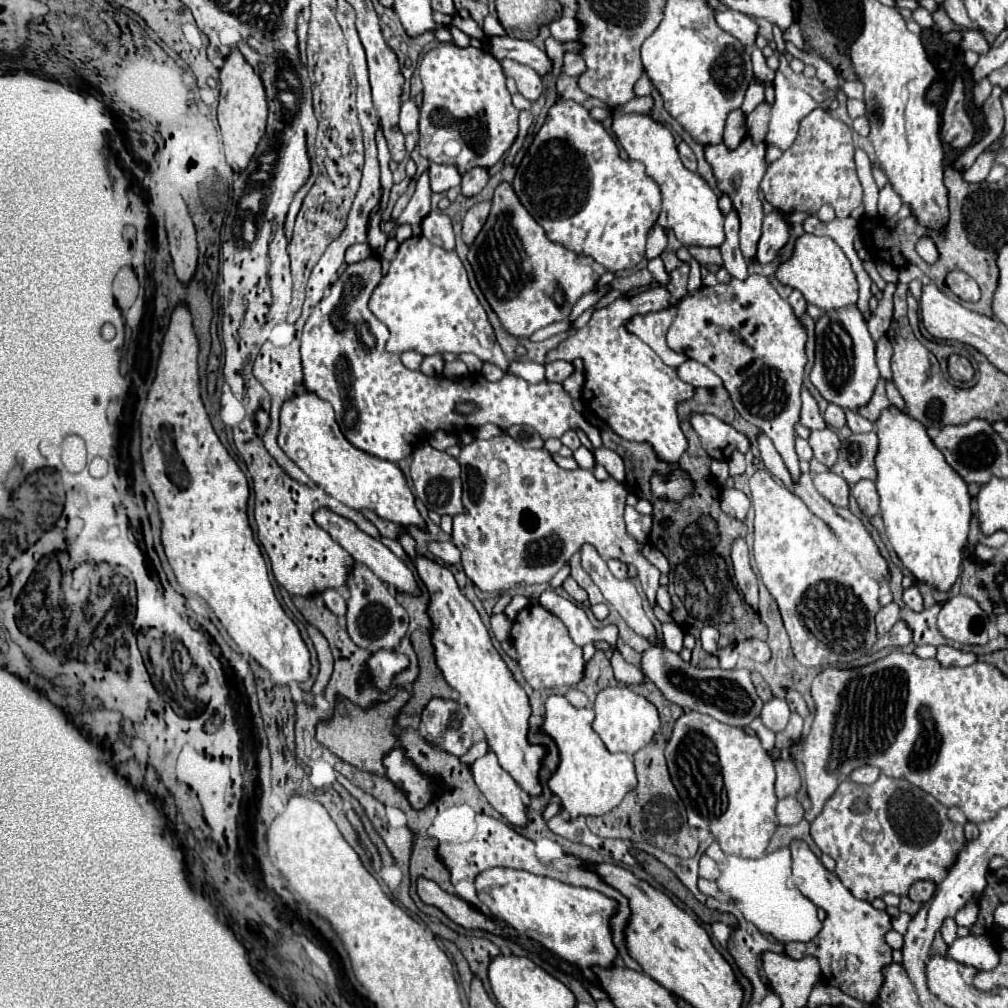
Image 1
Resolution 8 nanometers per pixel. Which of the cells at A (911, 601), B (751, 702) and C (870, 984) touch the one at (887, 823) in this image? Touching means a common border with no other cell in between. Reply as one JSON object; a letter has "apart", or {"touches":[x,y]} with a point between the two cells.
{"A":"apart","B":"apart","C":{"touches":[849,890]}}

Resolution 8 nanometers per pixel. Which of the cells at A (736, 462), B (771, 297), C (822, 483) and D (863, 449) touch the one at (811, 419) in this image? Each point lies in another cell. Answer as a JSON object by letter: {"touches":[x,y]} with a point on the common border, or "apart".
{"A":"apart","B":{"touches":[800,404]},"C":"apart","D":"apart"}

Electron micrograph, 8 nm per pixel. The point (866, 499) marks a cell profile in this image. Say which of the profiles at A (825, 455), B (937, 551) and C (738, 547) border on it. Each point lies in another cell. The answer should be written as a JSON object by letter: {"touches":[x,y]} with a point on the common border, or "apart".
{"A":"apart","B":{"touches":[878,497]},"C":"apart"}

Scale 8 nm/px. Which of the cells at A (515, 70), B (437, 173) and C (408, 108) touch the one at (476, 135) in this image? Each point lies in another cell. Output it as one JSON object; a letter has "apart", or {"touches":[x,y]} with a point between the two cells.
{"A":{"touches":[502,69]},"B":{"touches":[448,164]},"C":{"touches":[418,118]}}

